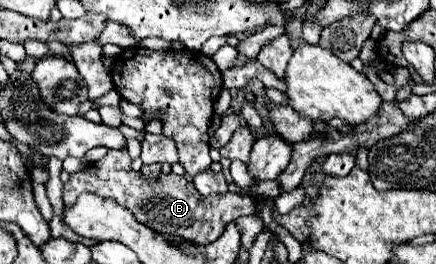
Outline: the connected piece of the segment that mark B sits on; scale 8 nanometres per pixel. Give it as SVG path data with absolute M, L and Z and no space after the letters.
M109 149L101 161L87 165L79 173L73 173L63 189L63 203L73 203L83 191L101 195L103 199L115 199L117 203L127 207L137 217L137 221L145 223L157 233L177 235L201 245L217 241L225 227L235 219L255 213L255 201L249 195L225 193L203 197L197 193L193 183L175 173L161 175L157 183L145 183L145 179L141 179L141 173L131 169L131 157L127 149Z

